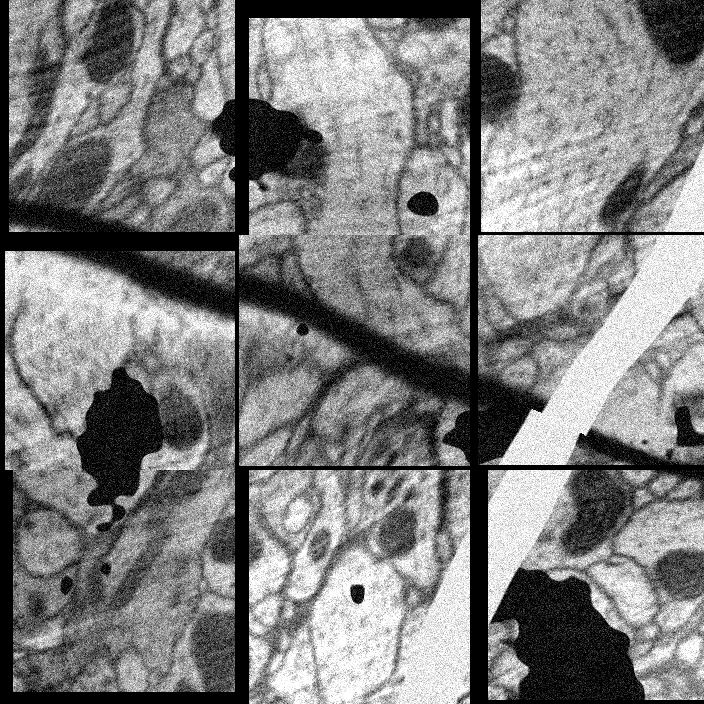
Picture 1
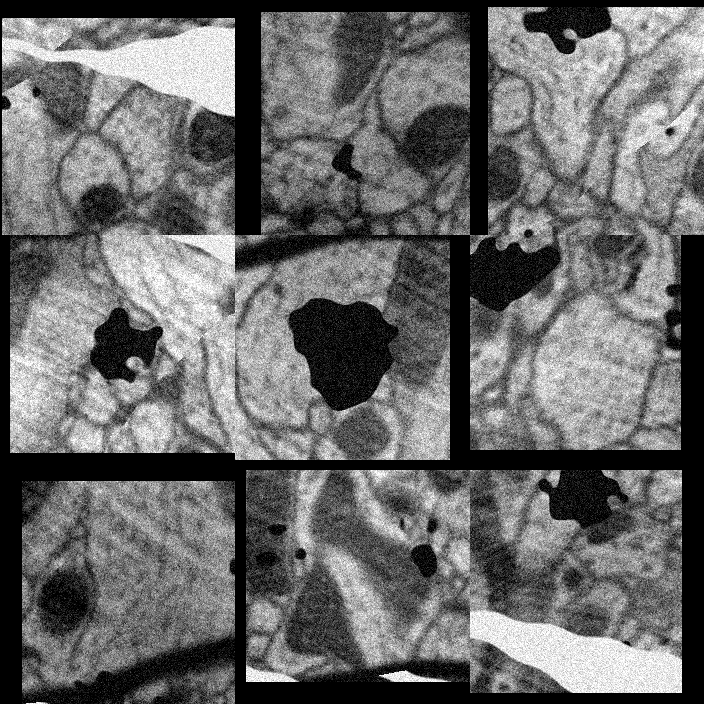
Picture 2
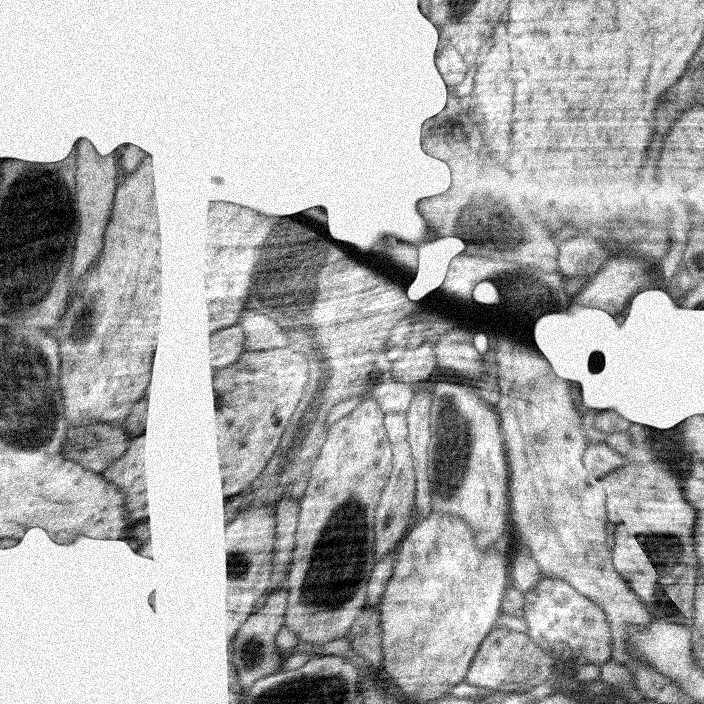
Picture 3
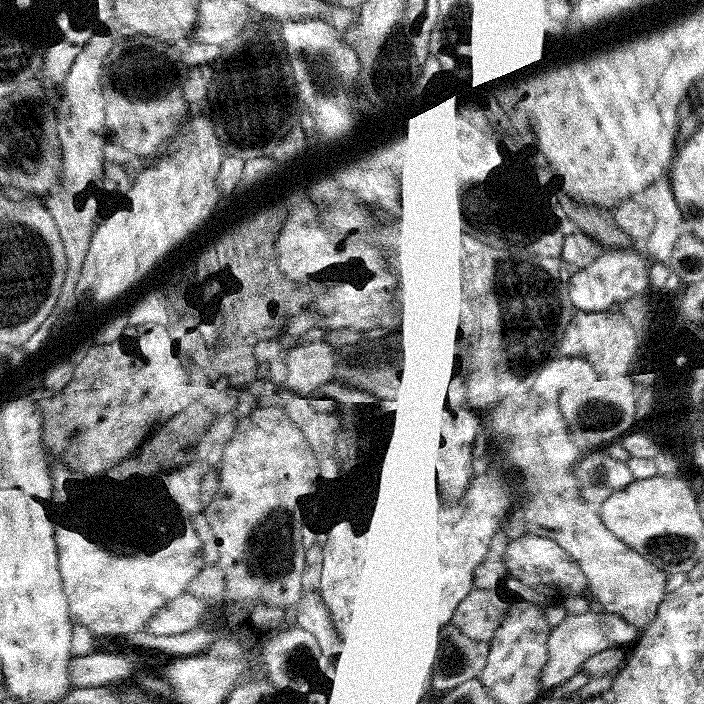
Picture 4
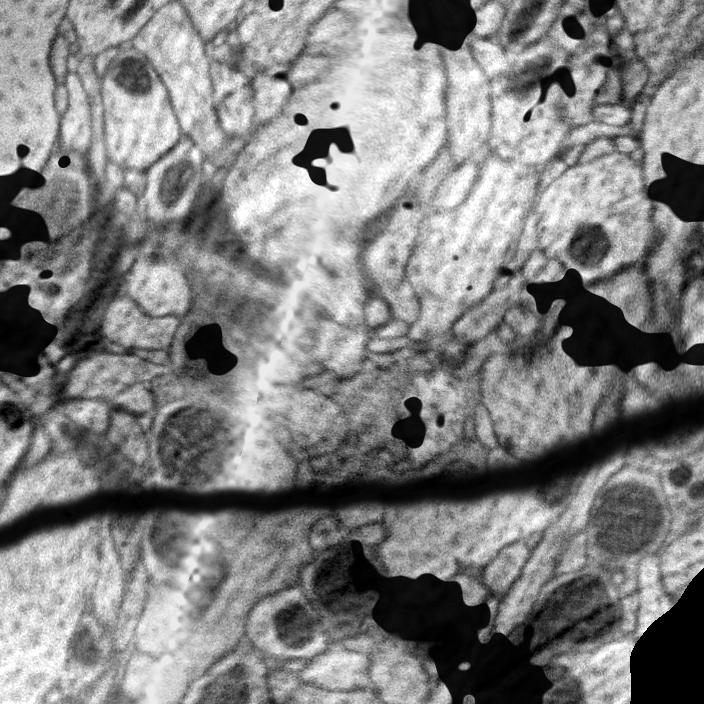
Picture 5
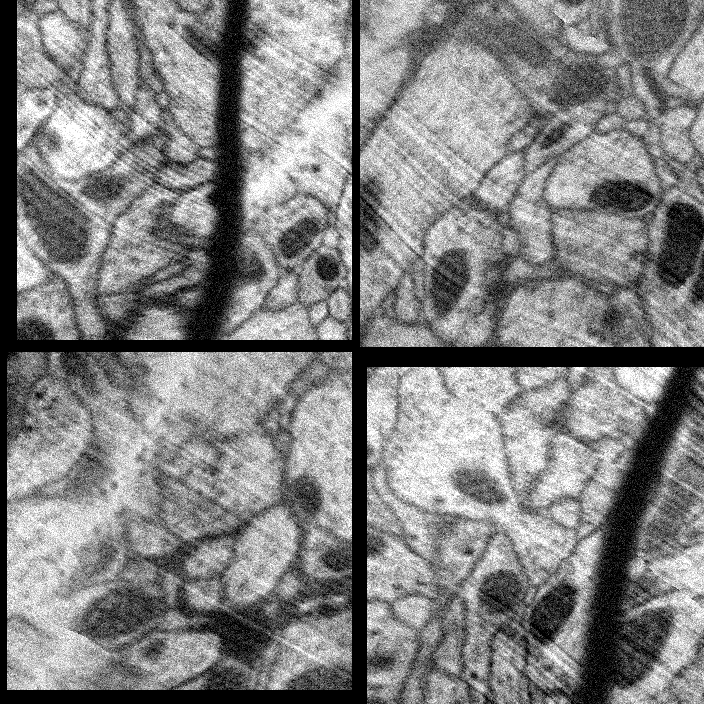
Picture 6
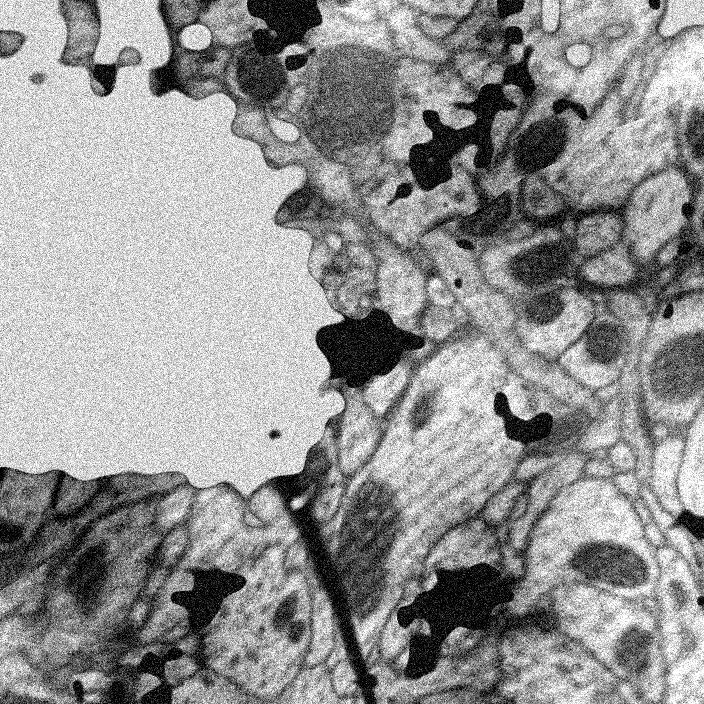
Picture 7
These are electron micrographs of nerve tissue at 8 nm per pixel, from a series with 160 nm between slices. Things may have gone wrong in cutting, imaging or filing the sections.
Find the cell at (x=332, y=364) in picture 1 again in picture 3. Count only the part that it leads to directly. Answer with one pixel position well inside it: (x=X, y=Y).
(x=460, y=349)

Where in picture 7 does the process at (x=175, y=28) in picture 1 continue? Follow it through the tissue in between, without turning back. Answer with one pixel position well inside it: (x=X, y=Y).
(x=240, y=15)

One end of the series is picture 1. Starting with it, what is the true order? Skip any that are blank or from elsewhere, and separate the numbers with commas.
1, 2, 3, 4, 5, 6, 7

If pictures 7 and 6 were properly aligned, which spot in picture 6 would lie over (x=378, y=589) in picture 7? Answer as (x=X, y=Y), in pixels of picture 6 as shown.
(x=379, y=252)

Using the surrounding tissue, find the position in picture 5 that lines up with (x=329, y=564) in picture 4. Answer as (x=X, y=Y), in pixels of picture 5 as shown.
(x=434, y=125)

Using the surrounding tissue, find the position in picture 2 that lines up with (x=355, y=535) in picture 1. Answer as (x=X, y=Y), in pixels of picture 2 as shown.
(x=586, y=296)

